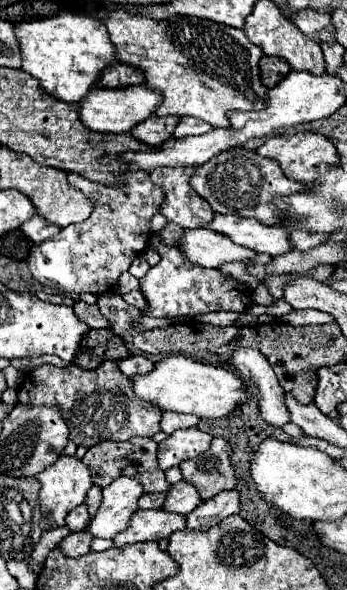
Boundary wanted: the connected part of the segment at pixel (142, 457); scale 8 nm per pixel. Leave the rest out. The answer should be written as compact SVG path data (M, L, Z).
M133 437L123 443L103 441L99 445L89 447L89 451L83 457L83 463L89 465L93 483L101 489L111 485L111 481L115 481L121 475L141 481L145 487L145 493L159 493L159 491L167 491L171 487L171 483L165 479L165 473L159 469L159 463L157 463L157 443L149 437Z

